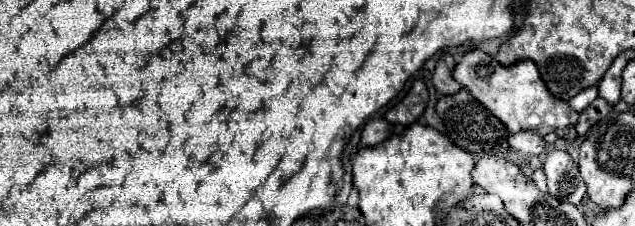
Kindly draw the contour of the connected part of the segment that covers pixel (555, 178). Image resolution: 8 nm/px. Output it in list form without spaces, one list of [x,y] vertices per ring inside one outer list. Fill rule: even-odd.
[[[553,149],[547,153],[543,171],[547,175],[549,195],[559,201],[579,205],[585,197],[585,181],[579,175],[577,163],[565,151]]]

